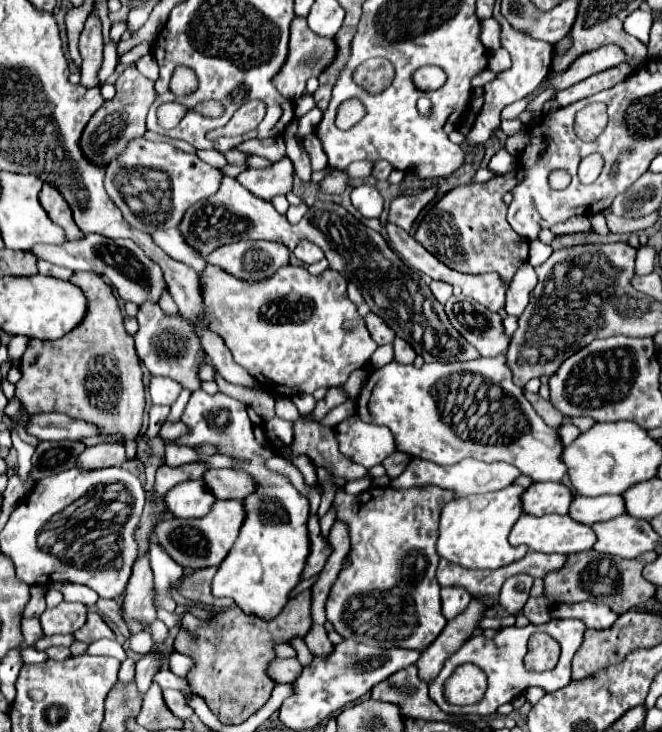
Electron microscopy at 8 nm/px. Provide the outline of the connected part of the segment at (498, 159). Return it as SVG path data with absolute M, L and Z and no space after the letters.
M501 143L499 151L493 155L493 159L491 159L491 163L489 163L489 169L491 169L493 173L497 173L497 175L505 175L505 173L509 173L515 165L517 165L517 163L515 163L515 157L509 155L507 149L505 149L505 145Z

